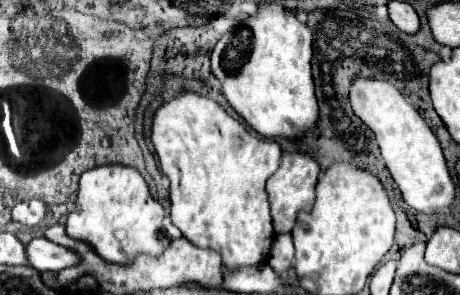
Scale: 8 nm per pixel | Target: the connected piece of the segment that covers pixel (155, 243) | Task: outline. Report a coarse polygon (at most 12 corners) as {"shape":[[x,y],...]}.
{"shape":[[129,165],[79,177],[67,233],[105,261],[159,257],[163,205]]}

